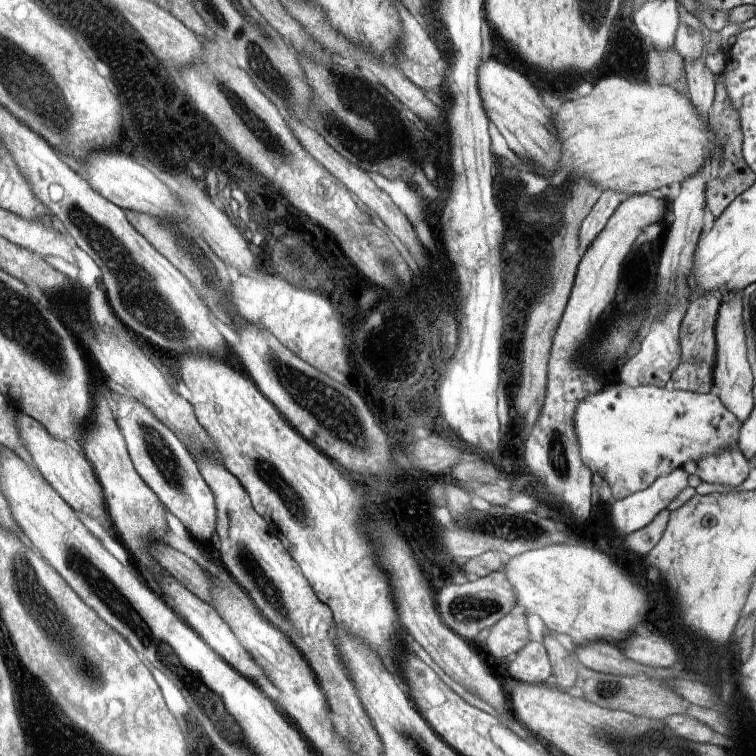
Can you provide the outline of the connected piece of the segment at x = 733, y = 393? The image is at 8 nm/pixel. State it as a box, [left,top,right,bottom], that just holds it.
[713,291,755,422]

